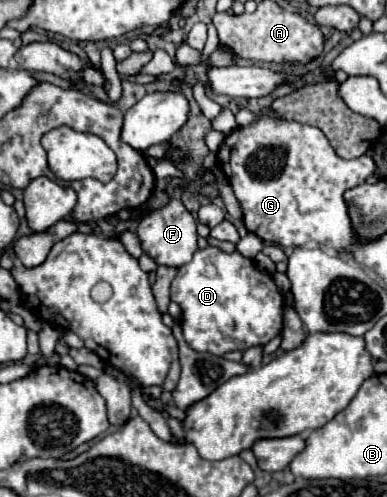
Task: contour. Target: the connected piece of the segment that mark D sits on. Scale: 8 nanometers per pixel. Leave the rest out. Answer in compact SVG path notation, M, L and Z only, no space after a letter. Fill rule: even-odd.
M204 247L194 253L194 259L180 267L170 297L180 305L180 325L186 343L194 351L206 351L212 355L224 355L232 349L248 349L254 345L266 345L282 333L284 327L284 299L270 273L256 267L254 259L242 257L238 251L226 253L218 247ZM224 341L232 343L232 349L224 347Z

